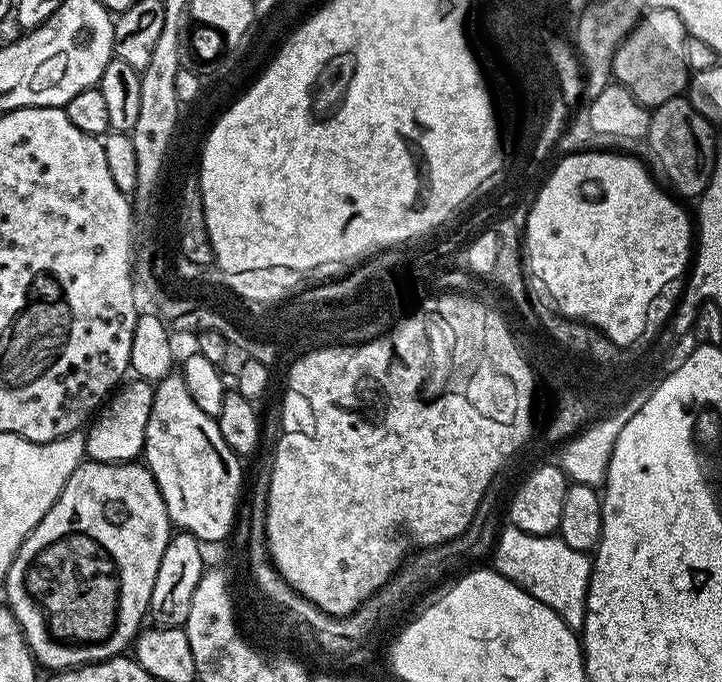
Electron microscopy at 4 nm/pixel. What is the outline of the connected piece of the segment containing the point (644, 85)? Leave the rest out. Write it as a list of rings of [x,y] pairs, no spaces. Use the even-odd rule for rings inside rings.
[[[669,8],[645,11],[640,23],[618,46],[612,59],[612,75],[638,98],[638,102],[651,110],[662,102],[681,95],[687,89],[689,71],[686,66],[688,36],[682,18]]]

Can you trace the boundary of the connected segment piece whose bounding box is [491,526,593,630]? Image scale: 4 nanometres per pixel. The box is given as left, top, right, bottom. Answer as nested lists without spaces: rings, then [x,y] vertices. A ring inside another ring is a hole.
[[[511,526],[499,529],[495,537],[495,550],[491,563],[498,574],[538,598],[538,602],[550,606],[550,610],[554,610],[554,614],[558,614],[558,618],[562,618],[568,628],[583,629],[586,598],[592,577],[593,557],[589,553],[566,546],[566,542],[562,542],[559,535],[535,536]]]

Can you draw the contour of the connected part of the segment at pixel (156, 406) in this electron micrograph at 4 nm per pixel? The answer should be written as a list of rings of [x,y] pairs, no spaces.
[[[169,374],[153,387],[142,460],[158,482],[168,519],[180,532],[196,536],[205,545],[233,535],[246,472],[240,469],[241,457],[226,446],[215,419],[190,398],[183,375]]]

